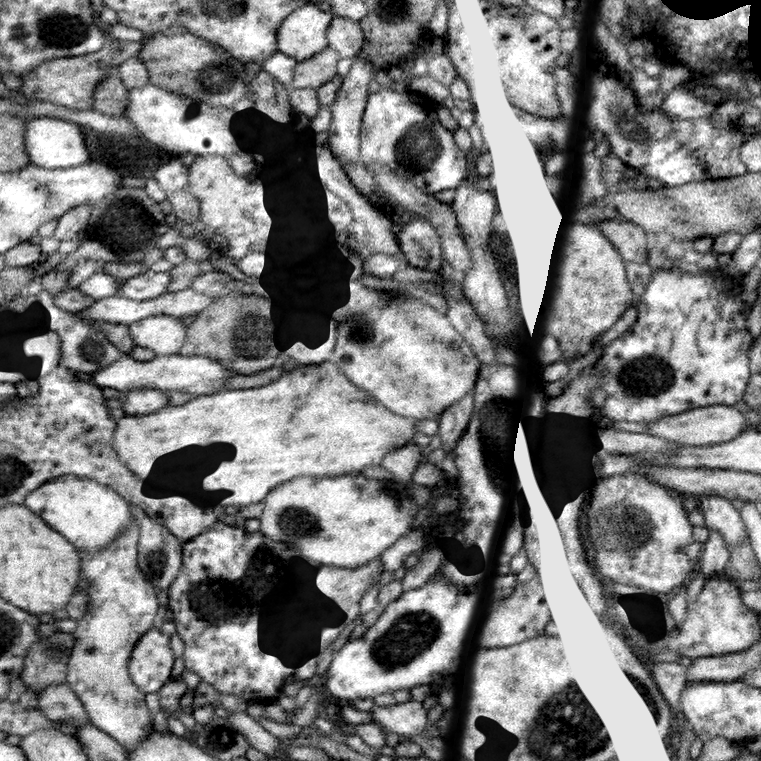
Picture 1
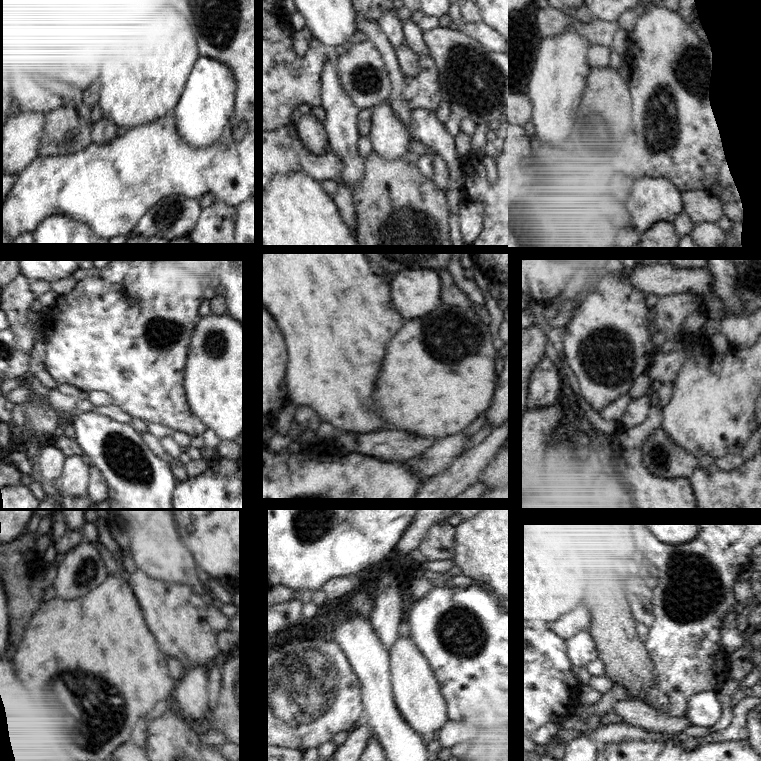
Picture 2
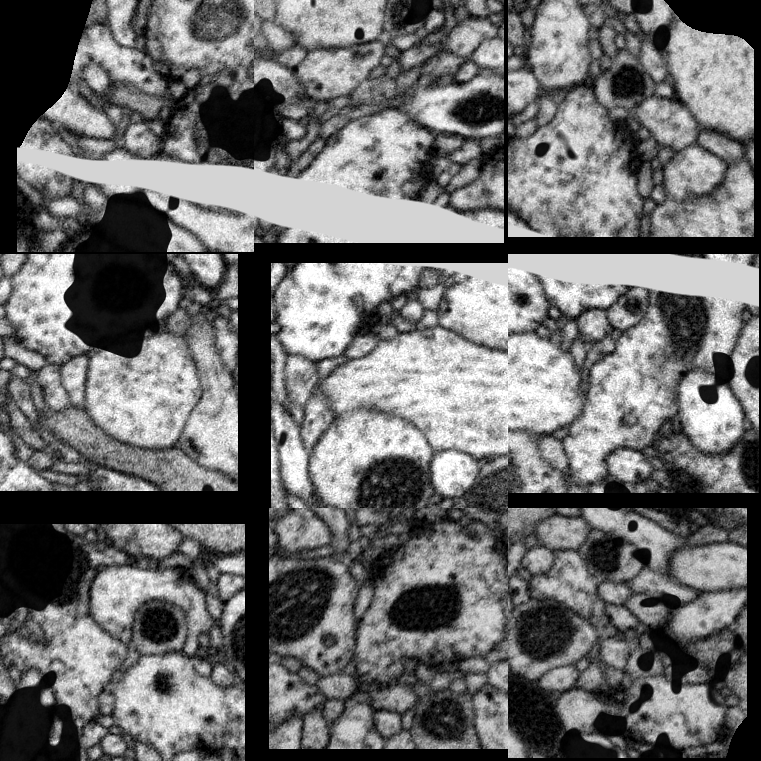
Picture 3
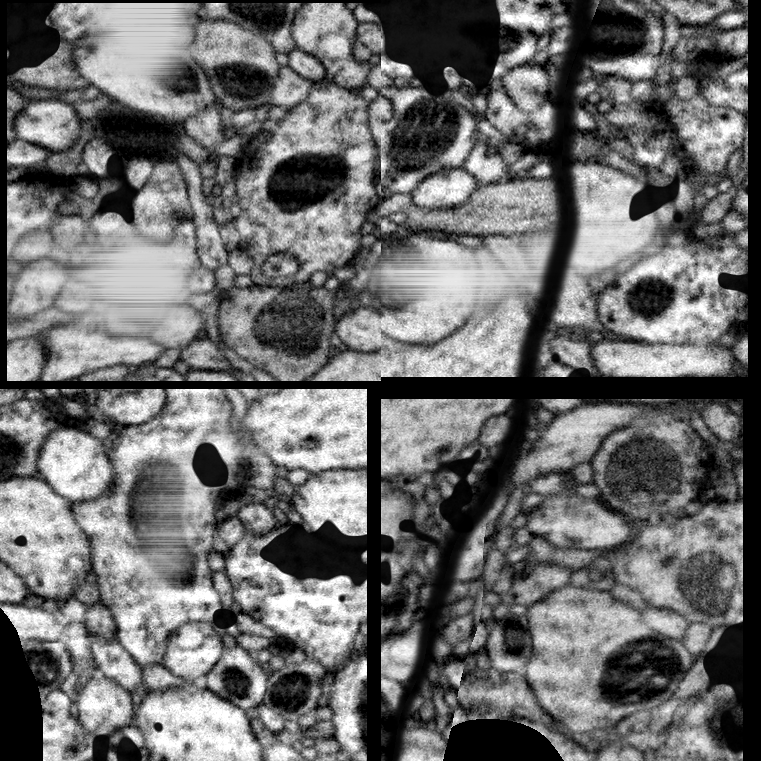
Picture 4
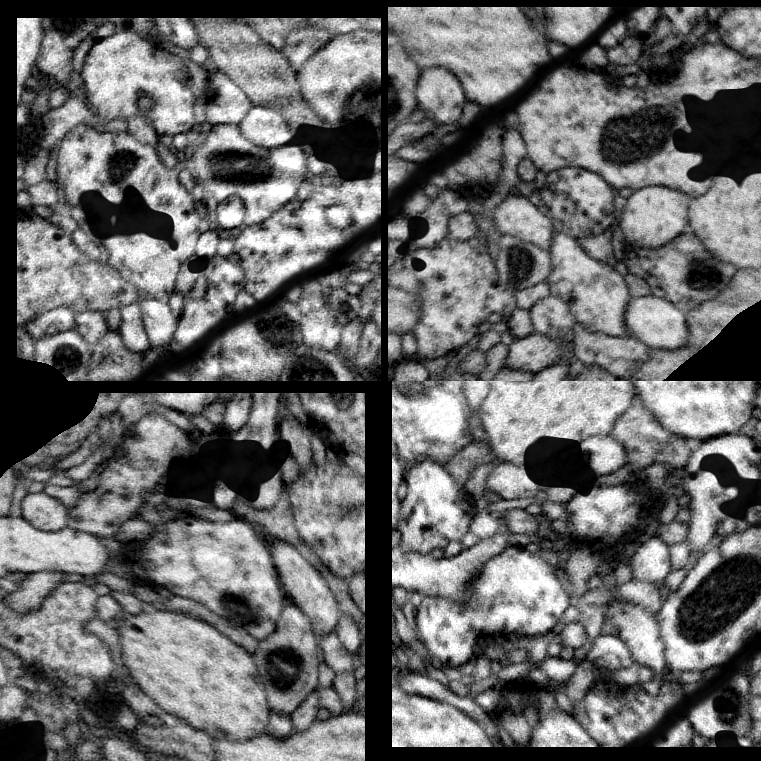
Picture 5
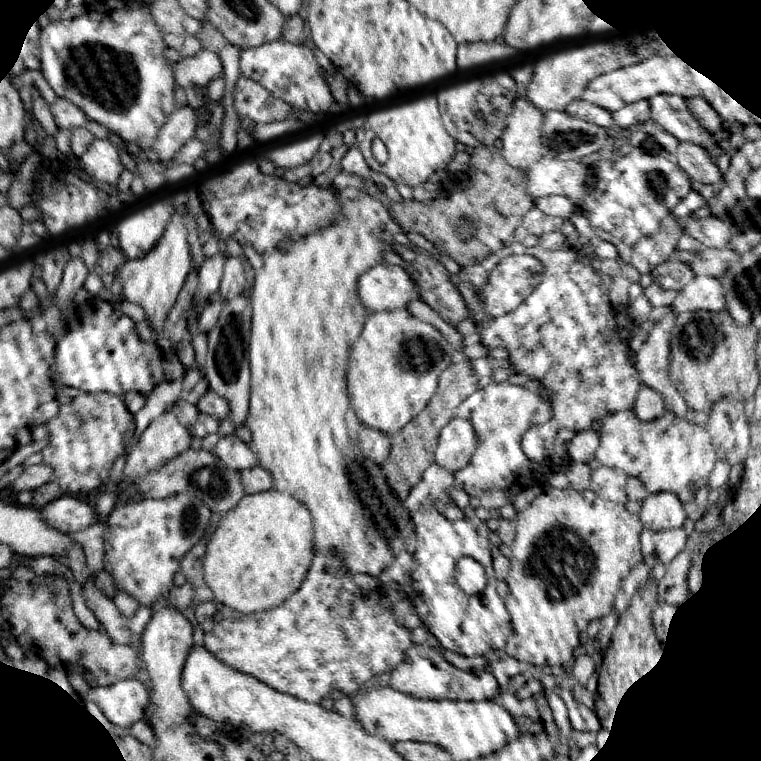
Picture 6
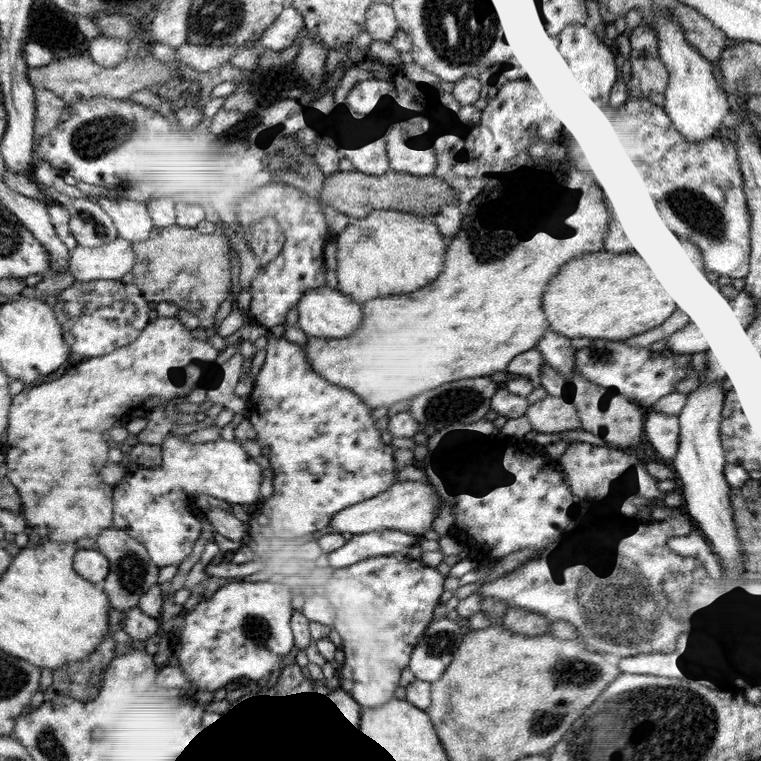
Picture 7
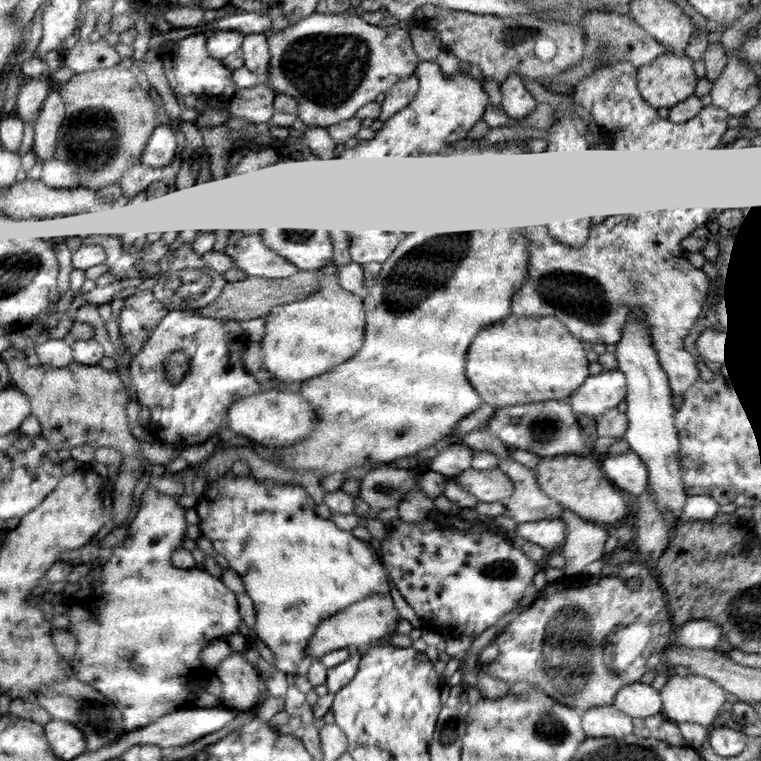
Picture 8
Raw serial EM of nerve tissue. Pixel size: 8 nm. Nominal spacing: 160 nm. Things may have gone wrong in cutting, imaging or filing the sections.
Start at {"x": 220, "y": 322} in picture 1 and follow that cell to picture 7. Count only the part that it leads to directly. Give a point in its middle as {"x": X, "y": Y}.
{"x": 198, "y": 272}

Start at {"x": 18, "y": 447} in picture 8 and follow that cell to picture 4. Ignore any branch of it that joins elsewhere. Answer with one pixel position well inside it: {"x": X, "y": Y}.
{"x": 131, "y": 398}

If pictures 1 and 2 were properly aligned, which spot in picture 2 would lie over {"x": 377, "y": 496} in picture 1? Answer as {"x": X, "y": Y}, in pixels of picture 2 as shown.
{"x": 271, "y": 398}

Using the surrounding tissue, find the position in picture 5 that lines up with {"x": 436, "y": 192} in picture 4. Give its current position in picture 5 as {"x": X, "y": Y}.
{"x": 272, "y": 123}

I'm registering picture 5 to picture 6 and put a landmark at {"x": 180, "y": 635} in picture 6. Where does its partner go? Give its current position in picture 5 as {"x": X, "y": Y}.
{"x": 106, "y": 571}

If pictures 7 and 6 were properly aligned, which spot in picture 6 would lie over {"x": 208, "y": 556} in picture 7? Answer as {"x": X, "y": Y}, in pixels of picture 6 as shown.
{"x": 229, "y": 88}

